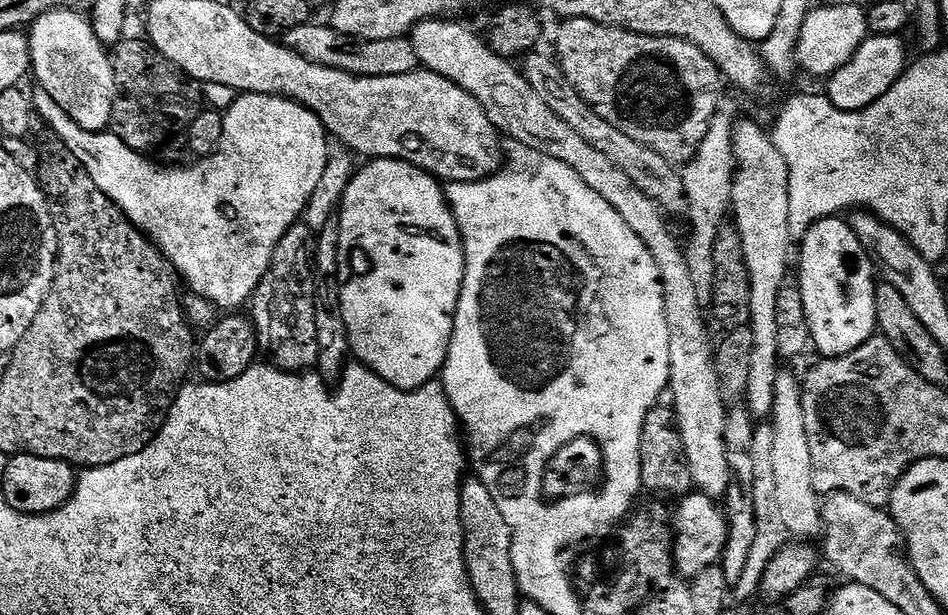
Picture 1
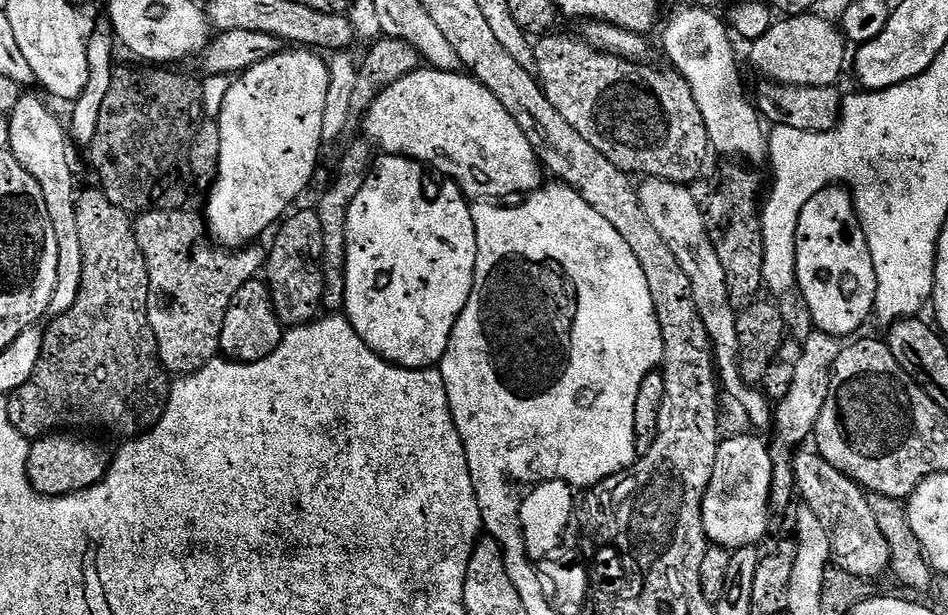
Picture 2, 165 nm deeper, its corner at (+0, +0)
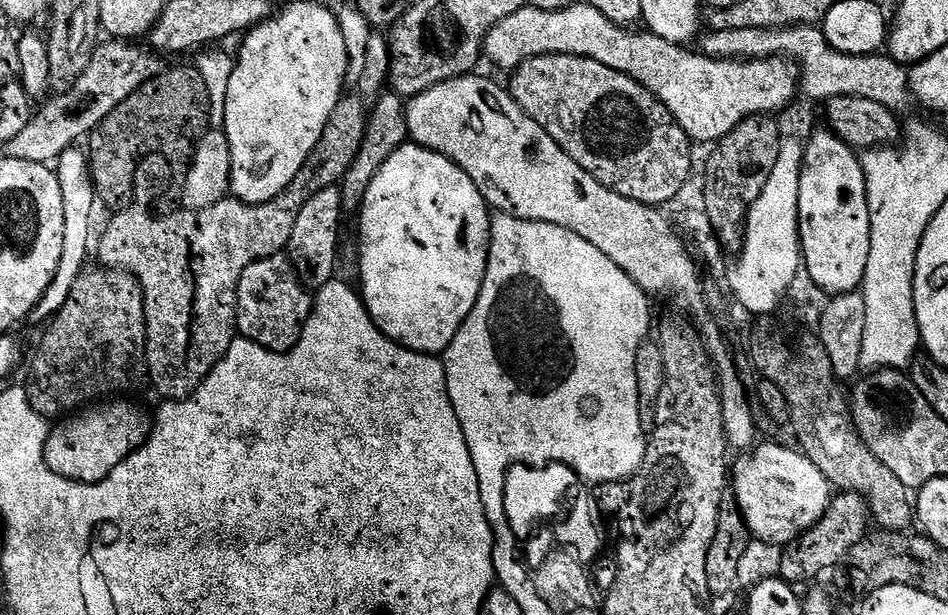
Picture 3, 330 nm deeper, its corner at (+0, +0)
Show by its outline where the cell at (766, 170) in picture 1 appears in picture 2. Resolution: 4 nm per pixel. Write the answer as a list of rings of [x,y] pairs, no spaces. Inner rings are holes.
[[[703,6],[678,9],[664,28],[664,52],[672,63],[669,65],[690,86],[694,102],[698,102],[698,110],[702,110],[709,145],[715,151],[717,148],[724,158],[735,158],[757,166],[770,156],[768,136],[764,133],[766,124],[755,103],[744,97],[729,25],[725,21],[723,24],[716,14]]]

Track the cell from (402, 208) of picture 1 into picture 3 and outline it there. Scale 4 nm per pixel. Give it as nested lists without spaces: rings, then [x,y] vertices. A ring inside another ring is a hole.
[[[406,142],[378,170],[374,182],[370,182],[370,190],[366,190],[364,202],[358,213],[362,228],[362,244],[360,246],[360,266],[362,268],[362,299],[372,320],[385,332],[392,341],[401,348],[408,348],[411,352],[423,352],[425,354],[443,354],[454,342],[454,338],[460,333],[461,326],[466,318],[474,310],[474,306],[480,297],[484,272],[488,268],[488,241],[490,239],[490,209],[488,203],[482,198],[478,186],[462,169],[450,162],[437,152],[431,152],[429,148],[422,148],[419,144]]]

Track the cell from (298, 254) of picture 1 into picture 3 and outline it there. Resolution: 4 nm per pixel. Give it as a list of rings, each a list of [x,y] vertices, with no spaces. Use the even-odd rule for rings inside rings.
[[[339,187],[327,188],[314,194],[310,202],[306,202],[306,206],[302,208],[302,214],[298,216],[287,251],[290,253],[295,275],[309,289],[319,290],[323,284],[330,282],[337,275],[336,251],[340,248],[340,219],[345,219],[345,216]]]

